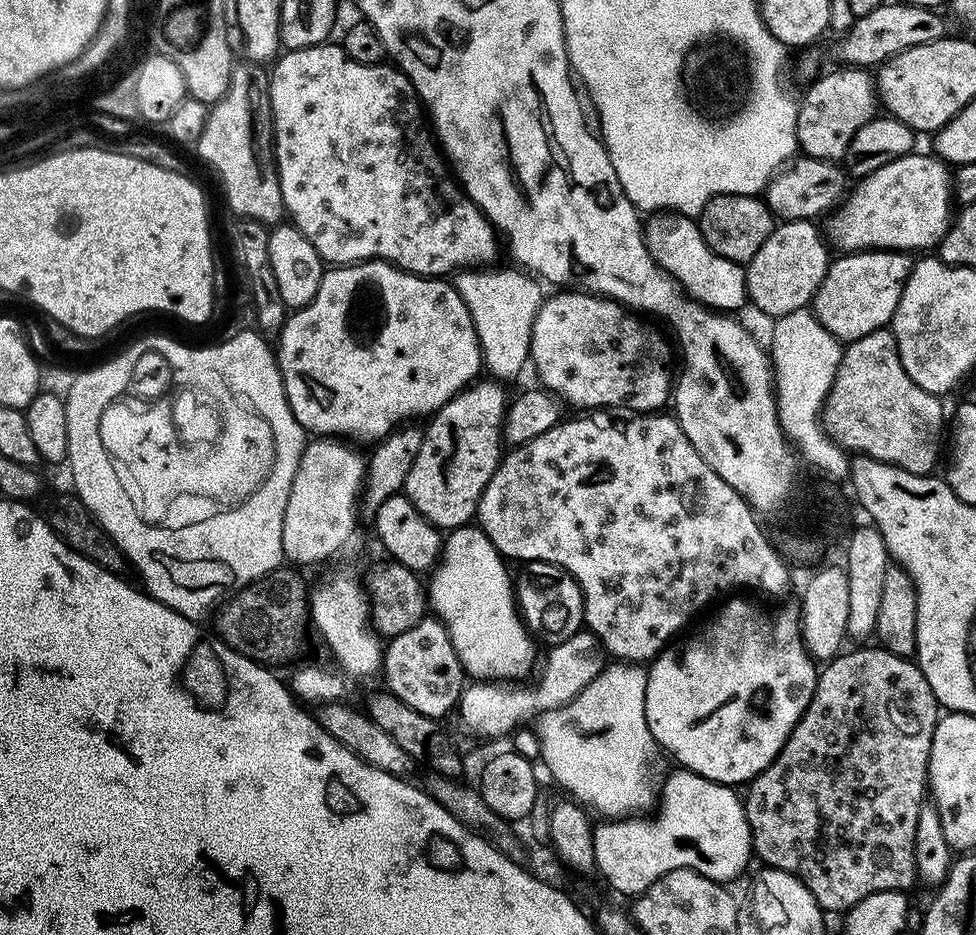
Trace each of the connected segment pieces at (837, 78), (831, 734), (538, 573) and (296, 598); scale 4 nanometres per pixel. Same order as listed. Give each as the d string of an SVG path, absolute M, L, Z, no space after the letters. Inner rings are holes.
M836 66L825 76L817 75L798 100L796 143L805 156L819 160L843 161L854 134L866 126L878 112L878 93L873 73L866 68Z
M856 646L853 652L845 651L843 654L837 654L819 669L816 677L816 692L812 695L812 700L808 704L807 710L804 712L804 717L794 726L790 738L784 743L782 750L774 758L774 762L770 766L766 766L766 770L762 770L758 773L758 775L747 785L746 791L748 791L748 796L746 795L746 799L744 800L744 809L748 815L748 825L752 831L752 850L758 857L758 860L760 856L761 865L769 868L777 868L786 874L790 874L794 878L798 878L806 886L806 890L810 890L810 894L814 894L814 898L818 902L820 909L828 914L831 914L831 912L840 912L839 914L847 913L849 908L853 908L855 904L862 902L862 898L866 898L870 894L908 890L908 887L914 882L917 883L918 880L916 875L916 847L914 846L914 834L918 830L918 814L922 810L922 806L926 803L926 793L929 791L928 763L930 762L932 739L934 738L934 730L936 729L936 722L938 719L938 705L934 698L934 694L930 690L930 682L926 682L920 665L916 663L915 659L907 656L899 656L879 646L873 646L873 648L864 647L868 646Z
M532 562L527 568L528 573L515 581L514 591L517 601L526 609L522 619L528 631L537 637L545 636L549 642L566 640L579 632L584 624L584 595L576 579L557 564Z
M281 566L260 580L237 588L215 609L215 635L238 654L265 666L277 666L292 660L302 644L304 620L309 619L306 584L292 566Z

